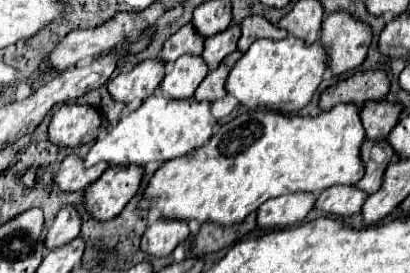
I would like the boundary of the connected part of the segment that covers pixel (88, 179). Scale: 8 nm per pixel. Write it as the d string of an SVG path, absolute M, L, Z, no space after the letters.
M69 155L59 163L57 171L53 173L53 183L65 193L73 193L97 181L107 167L109 165L95 165L93 169L85 169L81 167L81 159L77 155Z

